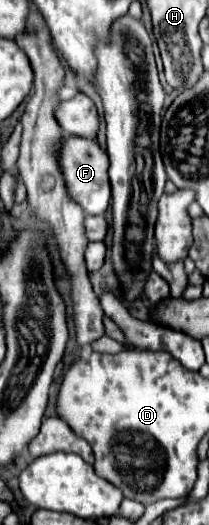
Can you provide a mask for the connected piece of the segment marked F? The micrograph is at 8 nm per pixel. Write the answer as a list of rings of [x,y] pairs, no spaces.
[[[67,135],[67,139],[61,141],[61,147],[57,151],[57,163],[63,173],[69,197],[77,205],[81,205],[87,215],[103,215],[111,201],[111,187],[107,177],[107,153],[99,147],[99,141]]]

